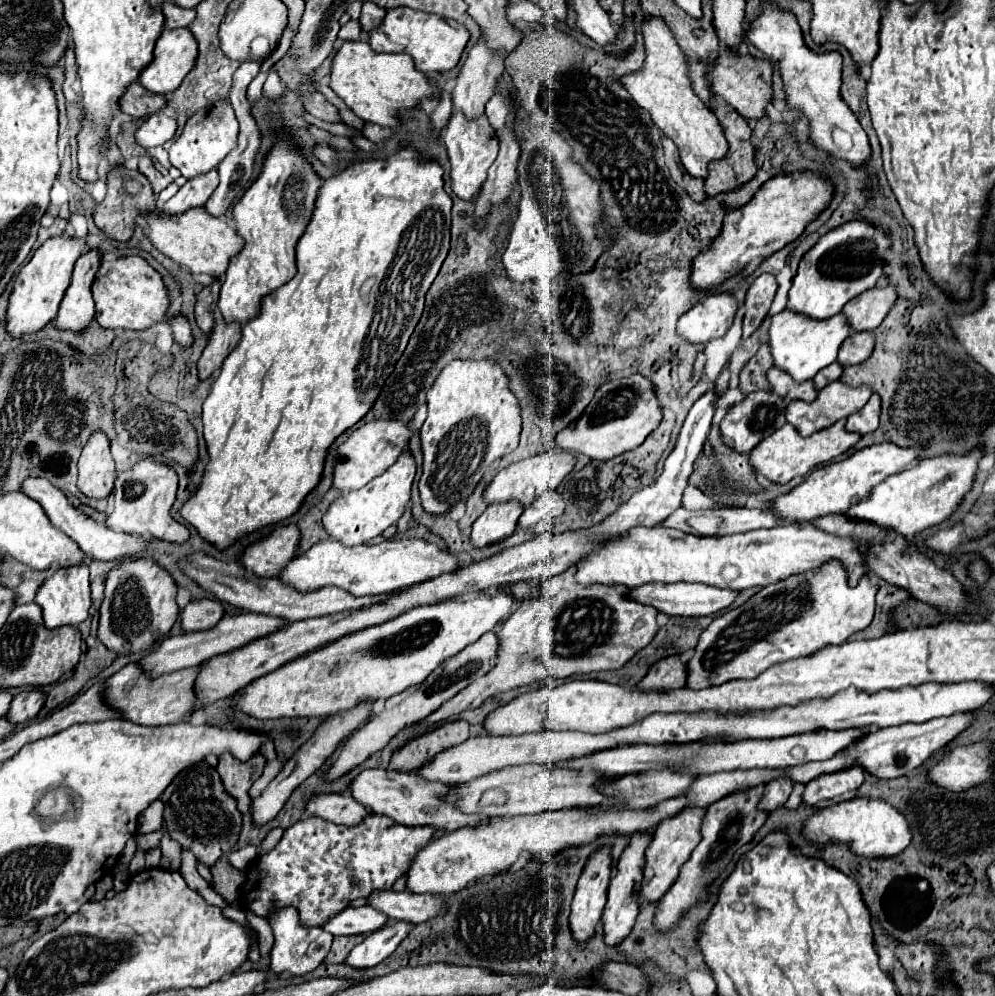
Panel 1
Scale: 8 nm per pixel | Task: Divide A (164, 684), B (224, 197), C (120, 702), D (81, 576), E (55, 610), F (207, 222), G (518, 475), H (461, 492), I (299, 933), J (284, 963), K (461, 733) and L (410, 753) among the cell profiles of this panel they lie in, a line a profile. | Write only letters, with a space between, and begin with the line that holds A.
A C
B
D E
F
G
H
I J
K L

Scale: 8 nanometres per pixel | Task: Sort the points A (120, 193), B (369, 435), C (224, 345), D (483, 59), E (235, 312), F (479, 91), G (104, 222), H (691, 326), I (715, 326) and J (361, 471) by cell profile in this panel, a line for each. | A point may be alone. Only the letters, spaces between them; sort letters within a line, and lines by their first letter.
A G
B J
C
D F
E
H I

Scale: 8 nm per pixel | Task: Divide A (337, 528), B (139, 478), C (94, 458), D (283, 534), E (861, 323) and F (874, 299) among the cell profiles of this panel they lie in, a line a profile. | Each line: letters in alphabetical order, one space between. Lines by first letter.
A
B
C
D
E F

